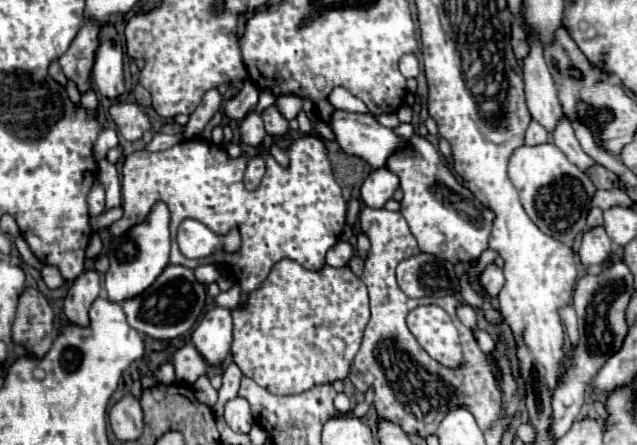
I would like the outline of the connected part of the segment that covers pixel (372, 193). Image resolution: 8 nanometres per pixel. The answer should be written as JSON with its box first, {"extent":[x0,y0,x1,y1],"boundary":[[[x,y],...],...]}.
{"extent":[361,167,399,209],"boundary":[[[379,167],[371,171],[369,177],[365,179],[361,187],[361,199],[367,207],[379,209],[393,197],[397,187],[399,187],[399,177],[387,167]]]}

